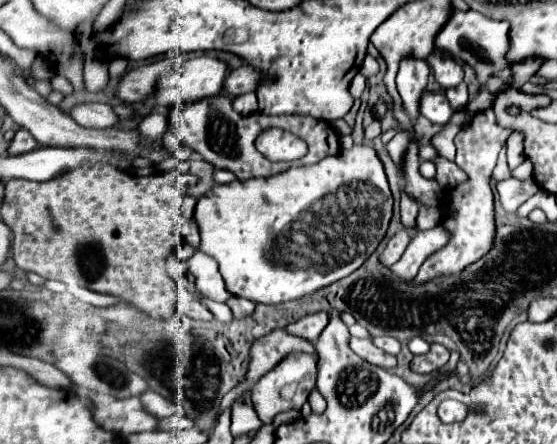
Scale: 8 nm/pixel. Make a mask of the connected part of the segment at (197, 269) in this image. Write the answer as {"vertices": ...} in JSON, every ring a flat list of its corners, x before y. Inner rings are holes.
{"vertices":[[196,253,192,259,186,261,186,267,196,277,196,289,204,297,208,297,208,299,212,297,214,301,220,301,220,303,224,303,230,297,226,293,222,275,218,271,218,265,216,265,216,261,212,257]]}

